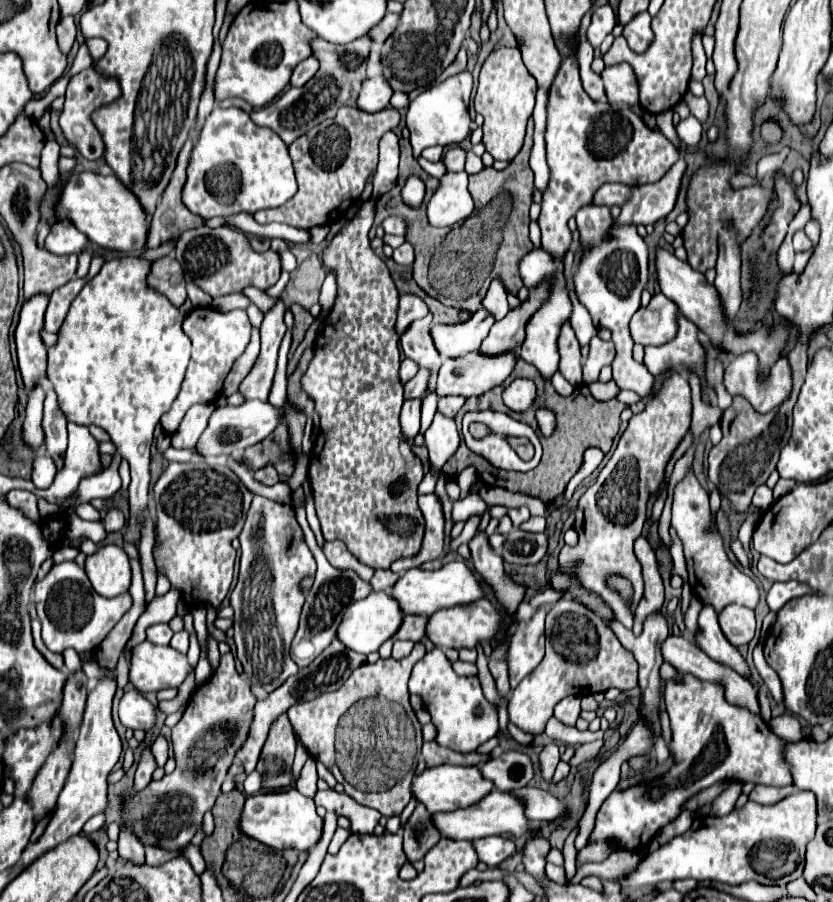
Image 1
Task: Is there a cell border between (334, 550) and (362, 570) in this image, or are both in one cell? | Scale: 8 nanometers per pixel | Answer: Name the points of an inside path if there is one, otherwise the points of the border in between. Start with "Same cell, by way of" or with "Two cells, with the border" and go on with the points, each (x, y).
Same cell, by way of (342, 559)

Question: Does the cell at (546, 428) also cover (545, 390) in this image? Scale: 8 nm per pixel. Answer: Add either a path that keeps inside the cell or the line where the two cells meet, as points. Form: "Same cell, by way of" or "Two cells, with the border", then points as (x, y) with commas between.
Two cells, with the border (538, 431), (539, 426), (535, 410), (547, 408), (553, 411), (555, 415), (553, 433), (550, 436), (544, 436), (541, 432), (538, 432)

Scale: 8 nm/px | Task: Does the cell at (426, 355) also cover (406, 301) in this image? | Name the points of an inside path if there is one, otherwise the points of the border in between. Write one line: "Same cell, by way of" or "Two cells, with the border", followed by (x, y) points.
Two cells, with the border (400, 336), (402, 336), (408, 330), (408, 327), (412, 326), (412, 323), (415, 323), (418, 319), (423, 319), (426, 315), (429, 314)

